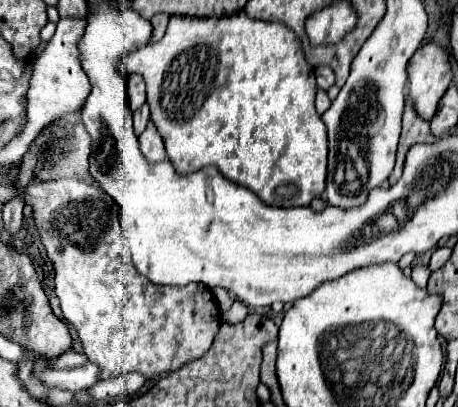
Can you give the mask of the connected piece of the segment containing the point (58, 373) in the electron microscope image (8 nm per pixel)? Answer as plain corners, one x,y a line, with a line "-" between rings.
85,363
81,367
73,369
47,369
43,373
33,373
35,379
39,379
45,387
55,387
55,389
67,389
67,391
81,391
89,389
99,381
99,371
97,365

